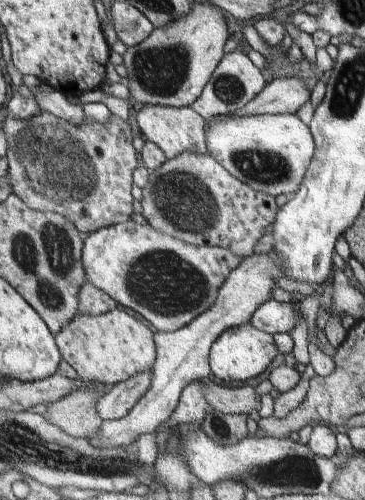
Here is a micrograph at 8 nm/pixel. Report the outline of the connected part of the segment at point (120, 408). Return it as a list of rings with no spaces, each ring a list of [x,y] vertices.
[[[153,371],[138,373],[127,381],[111,386],[98,401],[99,415],[106,419],[124,418],[152,386]]]

